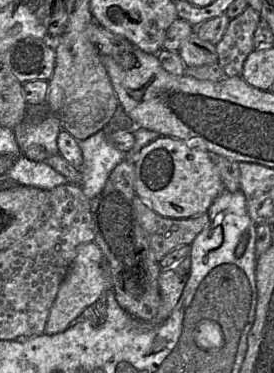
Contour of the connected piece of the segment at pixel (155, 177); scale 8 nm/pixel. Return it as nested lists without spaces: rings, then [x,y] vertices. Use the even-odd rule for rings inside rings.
[[[160,136],[144,146],[135,158],[135,193],[162,217],[187,219],[207,213],[224,191],[210,152],[190,147],[184,140]]]

